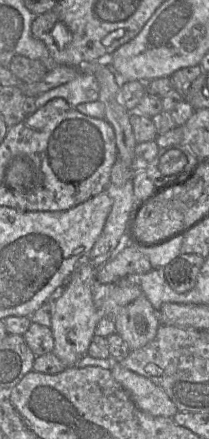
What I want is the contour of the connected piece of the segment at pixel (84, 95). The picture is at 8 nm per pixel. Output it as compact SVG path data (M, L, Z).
M80 73L74 80L36 97L38 108L55 98L62 98L72 107L99 99L99 83L92 73Z

